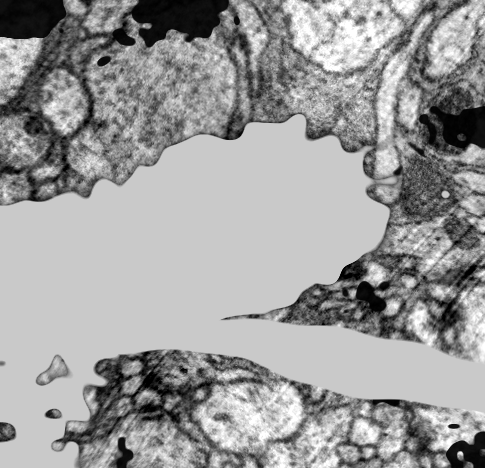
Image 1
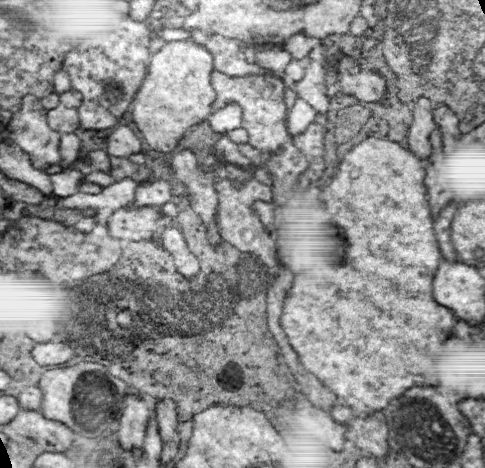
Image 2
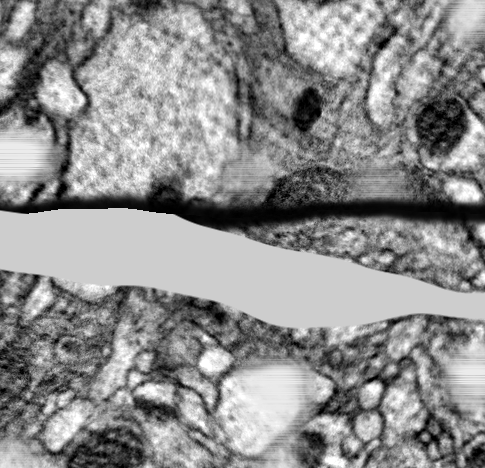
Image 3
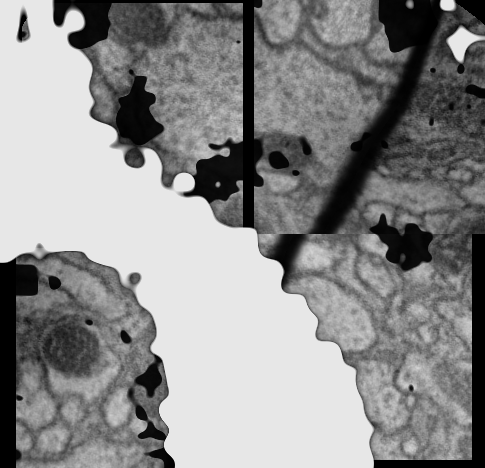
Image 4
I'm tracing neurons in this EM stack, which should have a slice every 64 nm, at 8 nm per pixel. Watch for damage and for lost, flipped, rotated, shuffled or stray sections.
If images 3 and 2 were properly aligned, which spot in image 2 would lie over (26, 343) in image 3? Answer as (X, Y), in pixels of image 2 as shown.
(412, 80)

